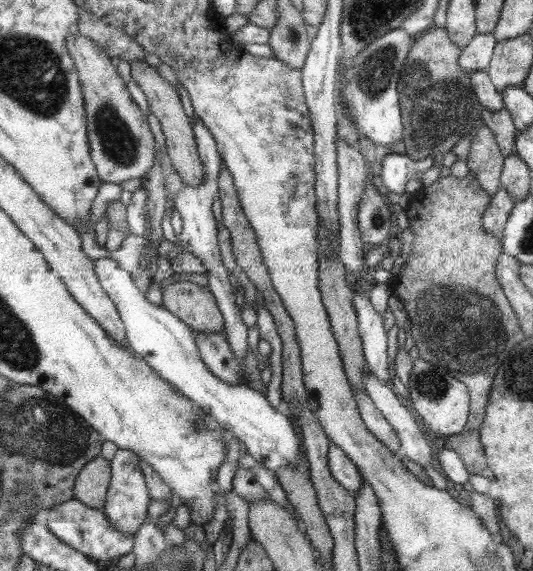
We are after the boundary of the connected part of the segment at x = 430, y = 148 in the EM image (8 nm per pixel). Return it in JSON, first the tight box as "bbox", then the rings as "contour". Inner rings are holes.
{"bbox":[399,27,483,161],"contour":[[[433,27],[418,36],[416,45],[411,49],[406,68],[399,79],[399,104],[402,108],[403,133],[407,155],[414,161],[422,161],[438,154],[448,154],[456,143],[460,142],[465,135],[472,137],[483,126],[483,104],[476,99],[475,90],[468,81],[468,74],[464,68],[458,65],[460,46],[446,33],[445,27]]]}

